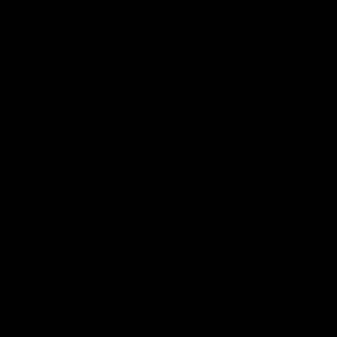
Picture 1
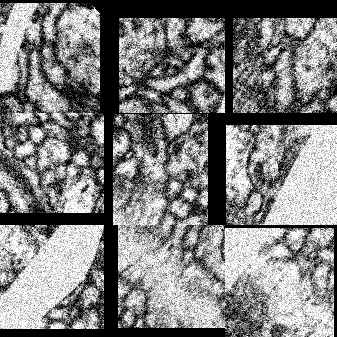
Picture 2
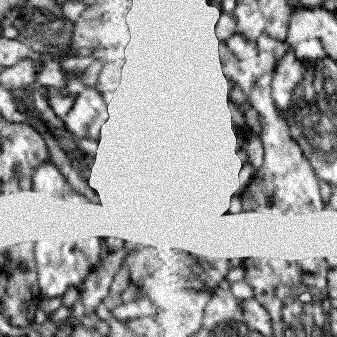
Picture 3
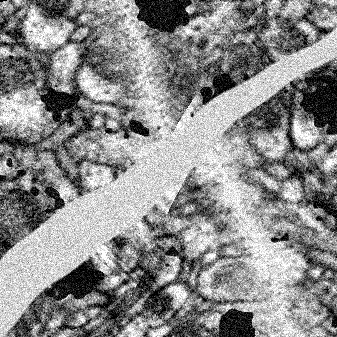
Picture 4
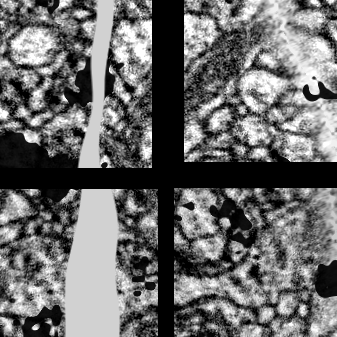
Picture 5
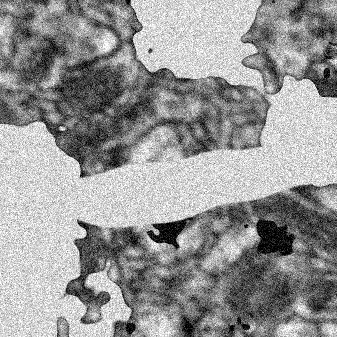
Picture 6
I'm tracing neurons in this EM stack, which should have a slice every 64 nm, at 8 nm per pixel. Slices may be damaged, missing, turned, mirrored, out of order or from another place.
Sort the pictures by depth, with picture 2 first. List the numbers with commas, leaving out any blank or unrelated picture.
2, 5, 3, 6, 4

